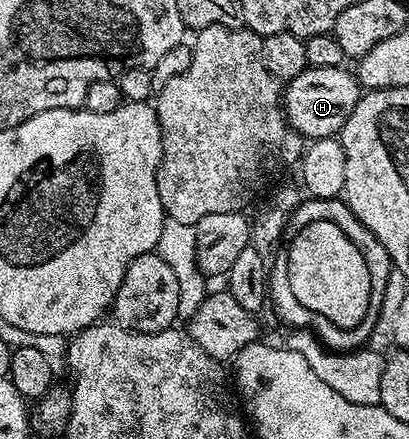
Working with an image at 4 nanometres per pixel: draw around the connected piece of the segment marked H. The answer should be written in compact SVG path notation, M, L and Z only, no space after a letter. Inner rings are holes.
M308 66L283 88L282 106L284 115L288 118L288 126L305 140L330 139L339 136L350 113L354 113L354 105L358 105L362 88L359 79L348 70L347 66L330 69Z

